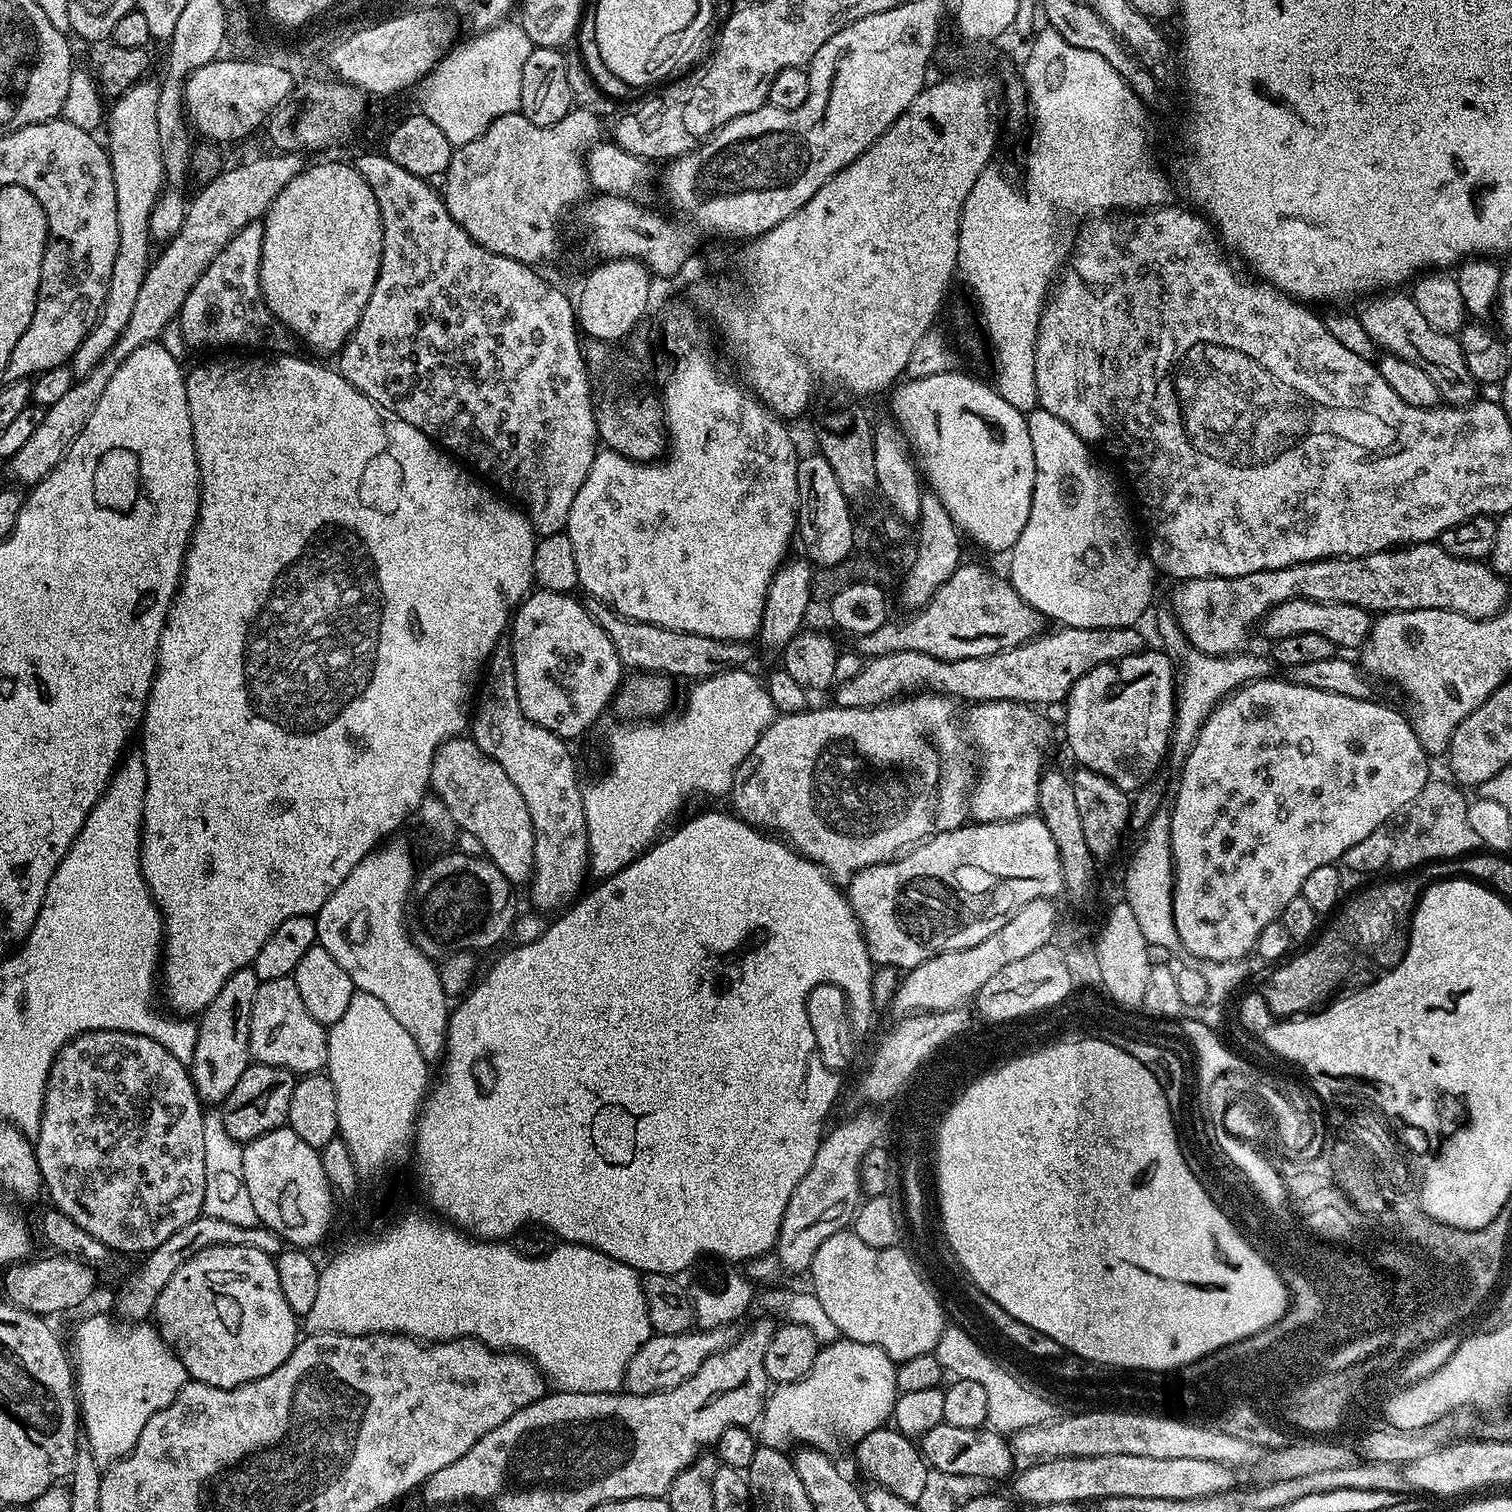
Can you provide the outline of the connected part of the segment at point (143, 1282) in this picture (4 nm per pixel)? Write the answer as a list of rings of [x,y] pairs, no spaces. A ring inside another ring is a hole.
[[[201,1214],[194,1218],[194,1222],[186,1222],[182,1230],[170,1234],[162,1246],[151,1249],[148,1256],[141,1262],[136,1270],[136,1274],[129,1278],[124,1285],[116,1292],[116,1312],[117,1317],[125,1316],[128,1322],[144,1322],[153,1315],[158,1294],[170,1282],[174,1270],[182,1266],[190,1258],[194,1258],[202,1250],[213,1248],[214,1246],[250,1246],[262,1250],[262,1254],[270,1257],[277,1257],[284,1251],[286,1245],[281,1240],[277,1232],[272,1232],[263,1226],[246,1228],[244,1226],[234,1226],[234,1222],[225,1222],[222,1218],[210,1218],[207,1214]]]

